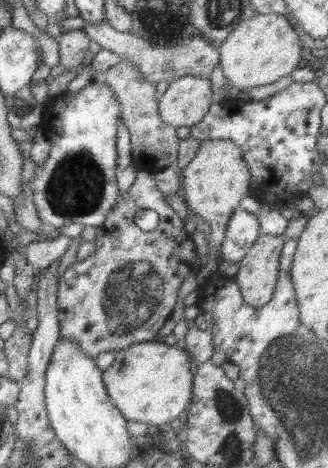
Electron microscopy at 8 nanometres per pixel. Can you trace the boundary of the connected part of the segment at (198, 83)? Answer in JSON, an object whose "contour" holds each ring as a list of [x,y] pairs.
{"contour":[[[184,76],[174,80],[159,98],[159,116],[170,126],[194,126],[208,113],[213,91],[208,78]]]}

